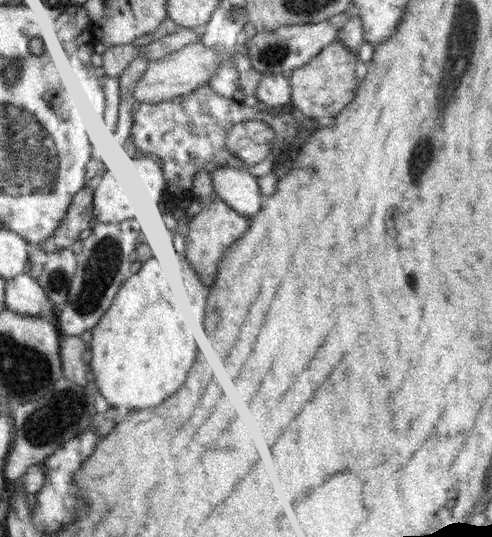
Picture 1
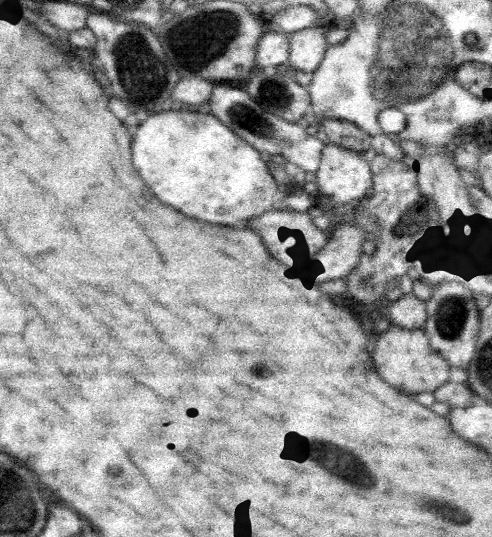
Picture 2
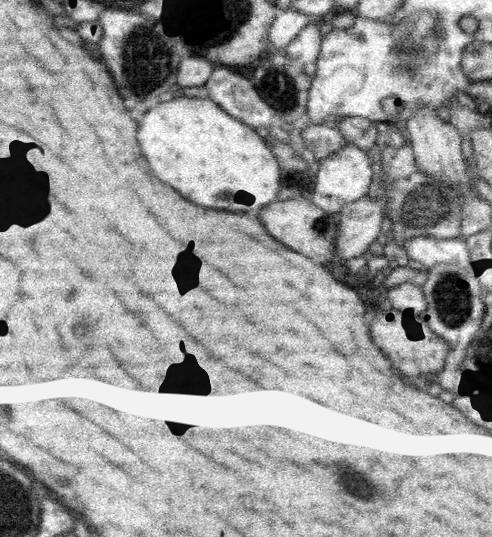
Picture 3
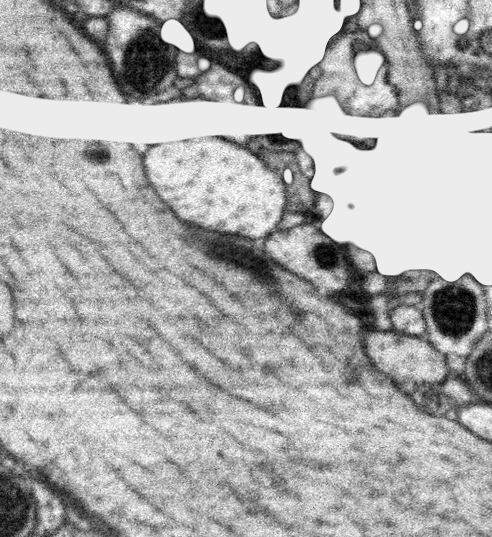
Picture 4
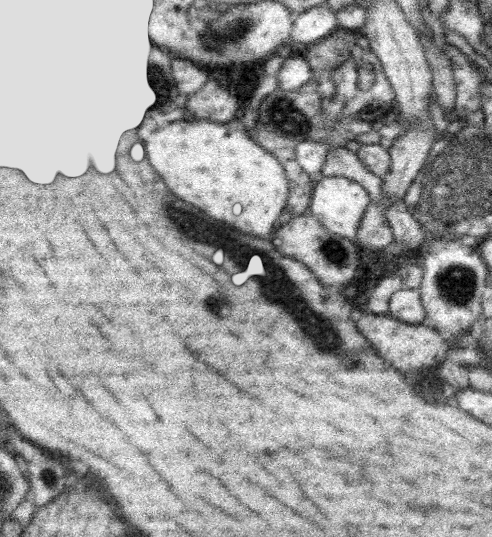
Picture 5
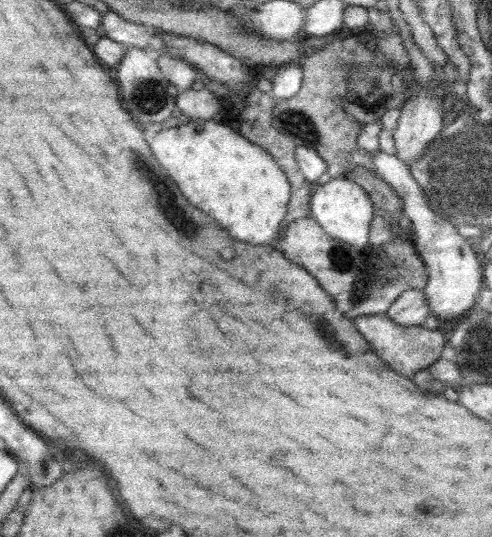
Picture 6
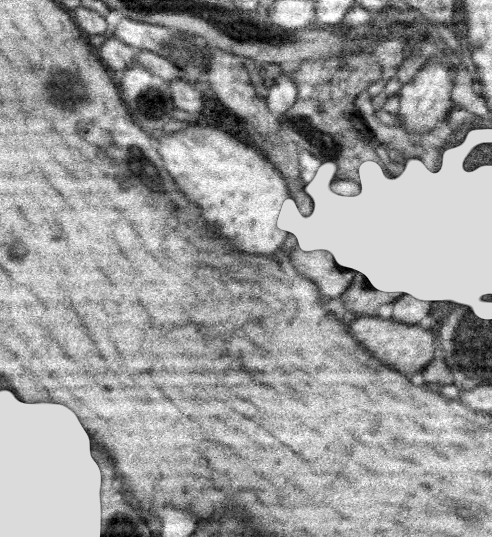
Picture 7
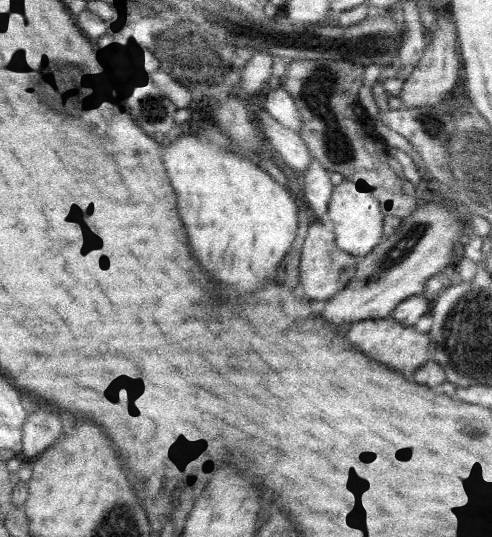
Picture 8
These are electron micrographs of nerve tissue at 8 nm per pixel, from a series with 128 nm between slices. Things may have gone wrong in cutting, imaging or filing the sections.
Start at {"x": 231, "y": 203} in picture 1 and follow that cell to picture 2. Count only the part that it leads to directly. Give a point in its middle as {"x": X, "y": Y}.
{"x": 344, "y": 247}

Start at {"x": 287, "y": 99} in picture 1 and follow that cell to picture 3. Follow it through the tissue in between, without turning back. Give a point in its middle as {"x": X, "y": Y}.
{"x": 407, "y": 299}

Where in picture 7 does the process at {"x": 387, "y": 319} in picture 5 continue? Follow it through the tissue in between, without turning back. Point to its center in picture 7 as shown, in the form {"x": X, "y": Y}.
{"x": 403, "y": 347}

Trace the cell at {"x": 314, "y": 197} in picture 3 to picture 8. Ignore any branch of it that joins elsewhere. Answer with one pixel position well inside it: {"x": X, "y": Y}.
{"x": 357, "y": 223}

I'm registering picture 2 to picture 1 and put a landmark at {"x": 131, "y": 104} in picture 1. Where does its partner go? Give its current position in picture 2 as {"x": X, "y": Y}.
{"x": 425, "y": 175}

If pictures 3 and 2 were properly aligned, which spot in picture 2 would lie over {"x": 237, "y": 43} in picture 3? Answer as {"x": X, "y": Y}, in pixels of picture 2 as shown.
{"x": 236, "y": 58}

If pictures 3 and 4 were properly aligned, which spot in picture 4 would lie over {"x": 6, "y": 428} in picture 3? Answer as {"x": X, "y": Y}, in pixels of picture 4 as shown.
{"x": 8, "y": 435}

